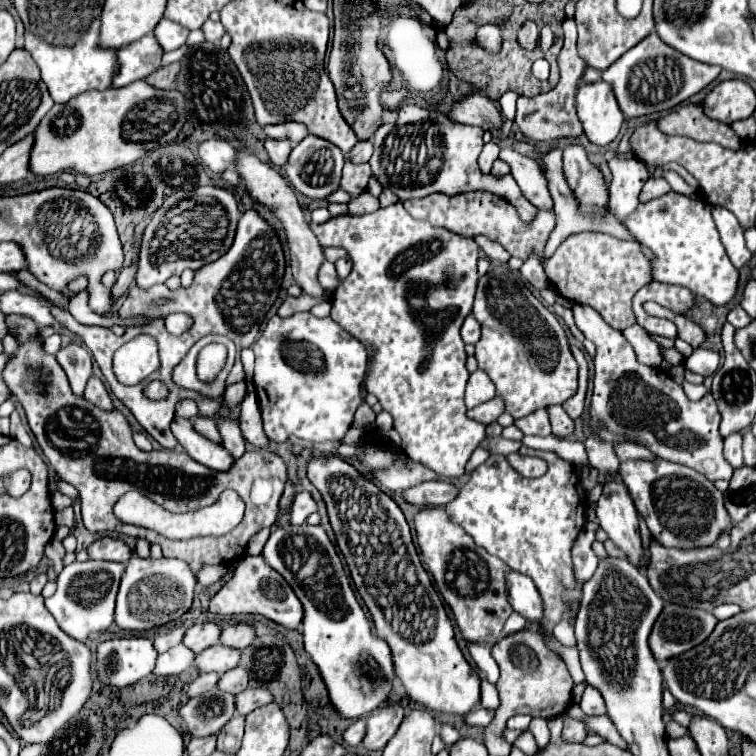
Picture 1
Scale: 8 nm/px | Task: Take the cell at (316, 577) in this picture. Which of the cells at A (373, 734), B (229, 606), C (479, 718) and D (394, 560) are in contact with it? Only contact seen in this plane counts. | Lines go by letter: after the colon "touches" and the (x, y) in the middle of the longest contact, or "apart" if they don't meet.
A: touches (375, 709)
B: touches (288, 584)
C: apart
D: touches (387, 645)

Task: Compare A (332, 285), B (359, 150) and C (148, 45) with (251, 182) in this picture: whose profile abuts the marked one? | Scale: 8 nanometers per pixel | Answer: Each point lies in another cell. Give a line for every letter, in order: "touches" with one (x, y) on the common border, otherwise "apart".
A: touches (320, 281)
B: apart
C: apart

